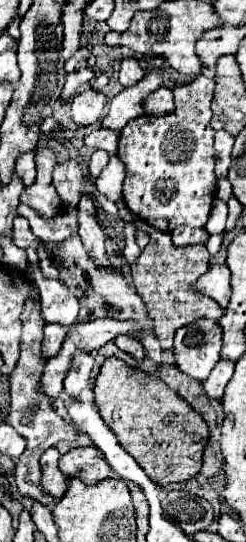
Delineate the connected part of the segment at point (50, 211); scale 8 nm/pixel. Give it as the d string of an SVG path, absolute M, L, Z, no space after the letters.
M38 146L36 180L32 186L26 186L24 194L20 196L20 202L32 206L42 218L54 218L62 206L60 196L52 186L52 168L56 164L58 164L56 154L46 146Z

